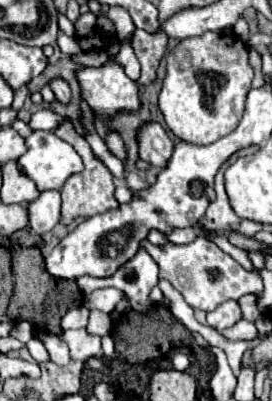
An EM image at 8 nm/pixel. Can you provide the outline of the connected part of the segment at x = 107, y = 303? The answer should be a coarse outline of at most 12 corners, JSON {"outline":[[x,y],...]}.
{"outline":[[97,289],[85,297],[87,309],[111,313],[123,293],[119,289]]}

